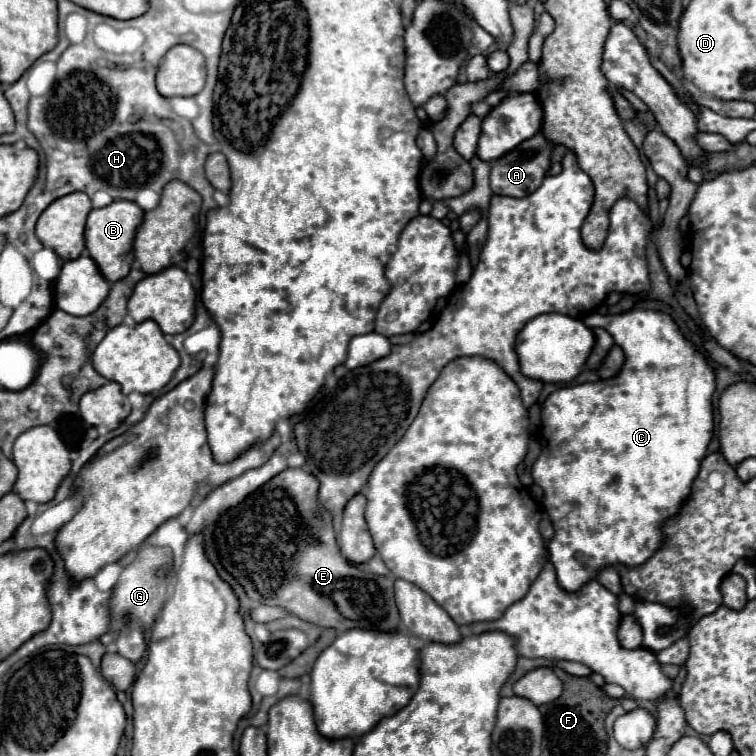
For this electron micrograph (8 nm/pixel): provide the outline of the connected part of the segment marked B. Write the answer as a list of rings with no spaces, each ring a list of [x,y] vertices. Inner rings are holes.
[[[116,200],[104,208],[96,208],[88,214],[86,222],[86,250],[90,258],[98,264],[100,272],[106,280],[116,282],[128,276],[130,262],[134,260],[132,244],[140,226],[140,220],[144,220],[144,210],[136,202],[128,200]]]

